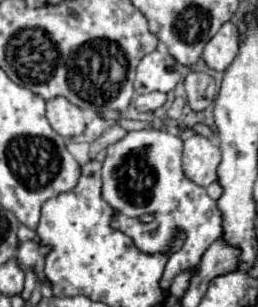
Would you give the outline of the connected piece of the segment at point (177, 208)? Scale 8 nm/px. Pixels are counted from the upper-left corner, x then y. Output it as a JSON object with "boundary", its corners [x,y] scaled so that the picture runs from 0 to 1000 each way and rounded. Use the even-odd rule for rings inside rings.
{"boundary":[[[504,427],[481,453],[426,472],[411,485],[411,518],[395,537],[395,596],[403,655],[457,687],[442,739],[504,765],[543,818],[636,824],[674,772],[674,746],[698,739],[721,752],[721,785],[705,811],[667,824],[643,857],[628,909],[636,941],[659,935],[674,896],[760,870],[798,811],[868,759],[860,694],[837,655],[806,642],[791,609],[744,596],[705,557],[705,453],[651,427]],[[558,550],[566,590],[581,596],[574,616],[558,616]],[[558,694],[597,700],[597,720],[581,733],[535,720]]]}

